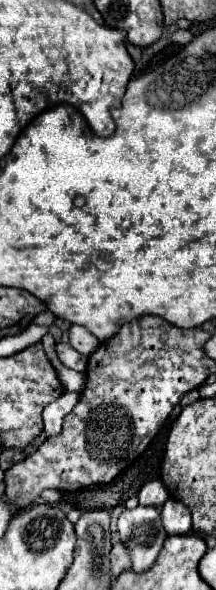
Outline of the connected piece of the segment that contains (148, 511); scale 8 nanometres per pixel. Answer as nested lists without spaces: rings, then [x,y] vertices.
[[[142,505],[136,509],[124,509],[118,517],[118,533],[130,553],[134,573],[146,573],[154,565],[166,541],[160,511],[156,507]]]

